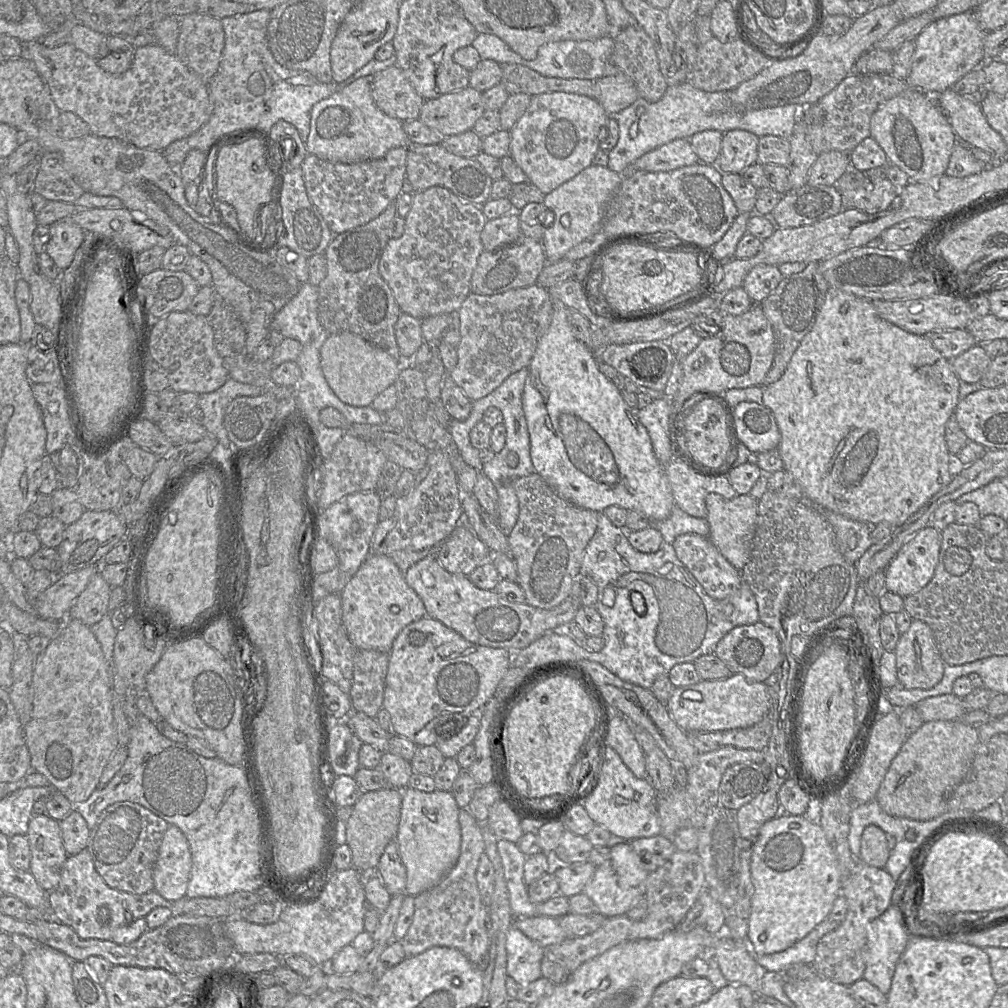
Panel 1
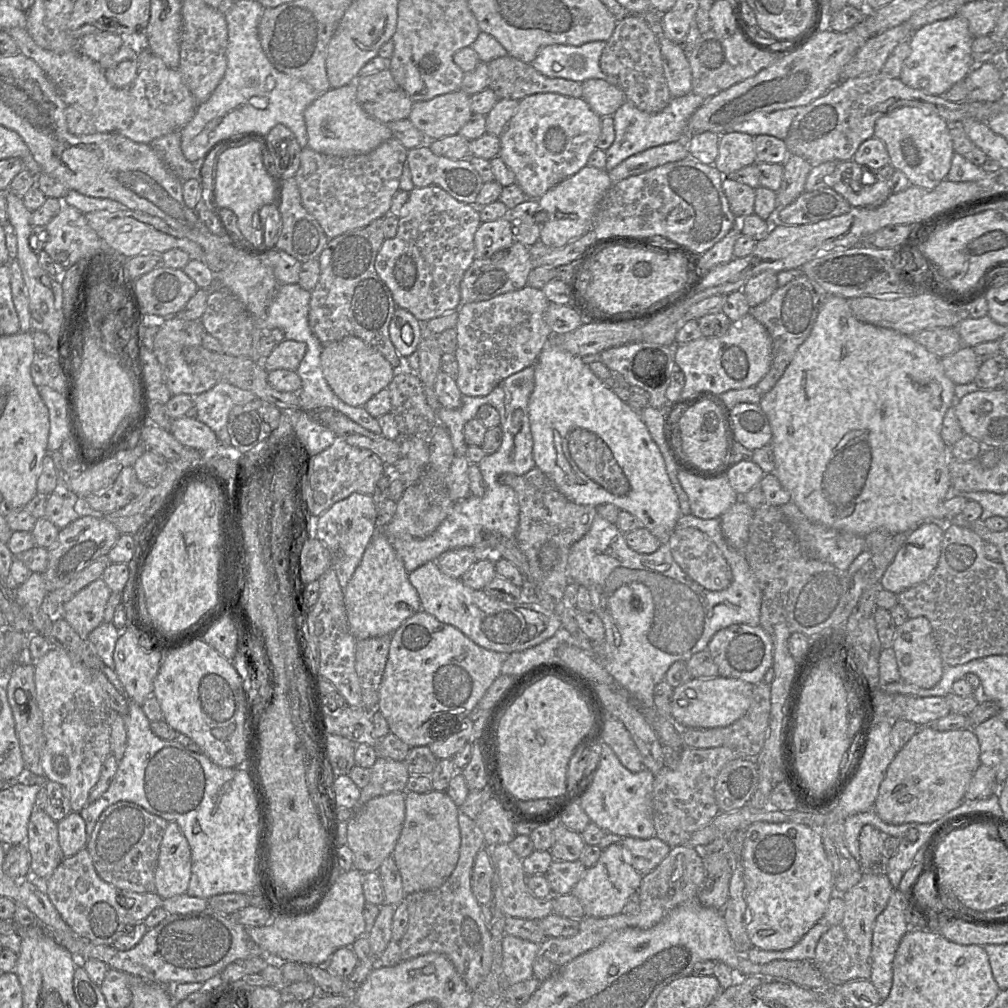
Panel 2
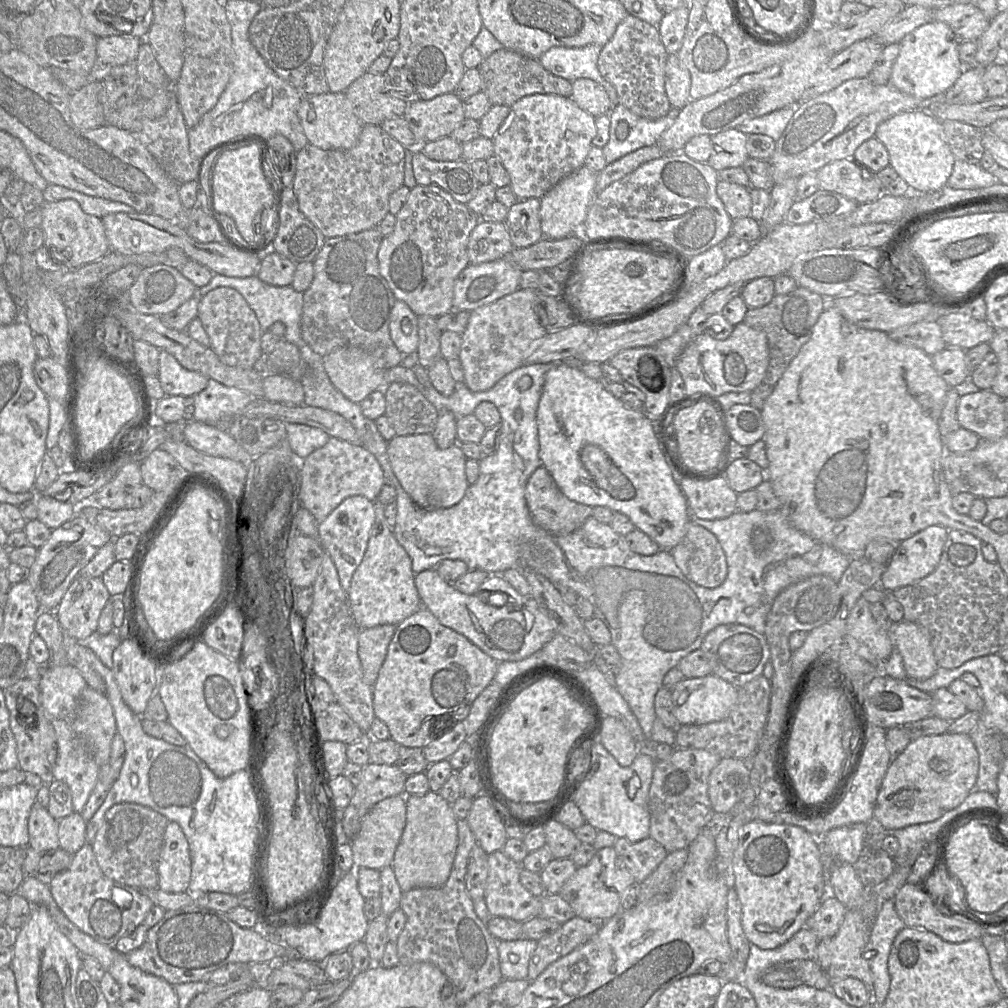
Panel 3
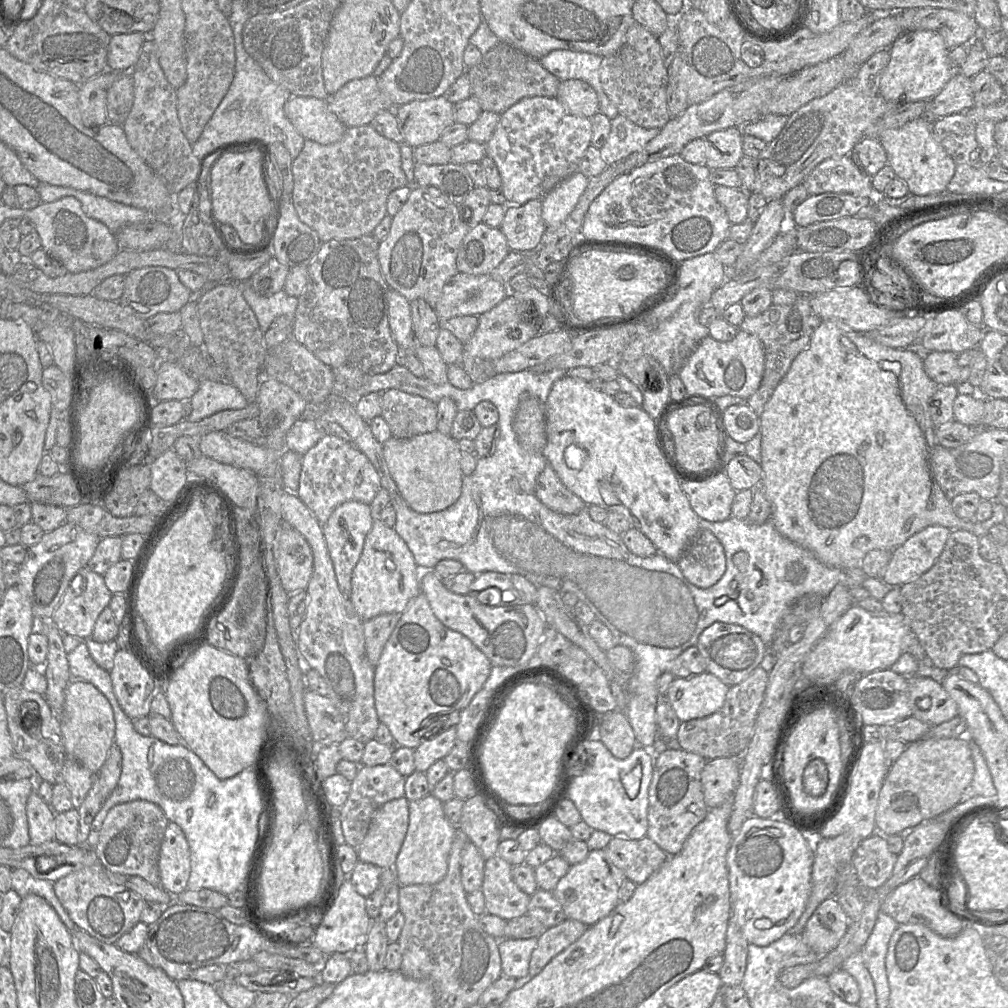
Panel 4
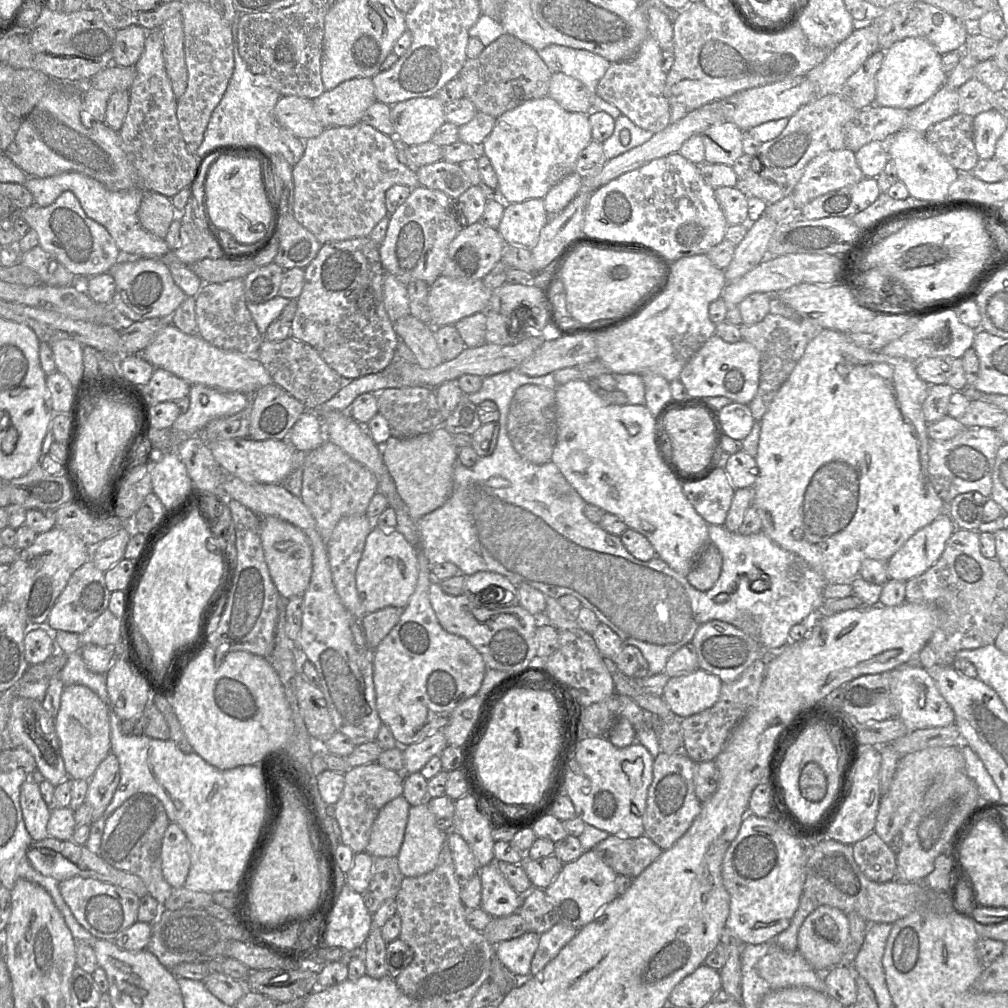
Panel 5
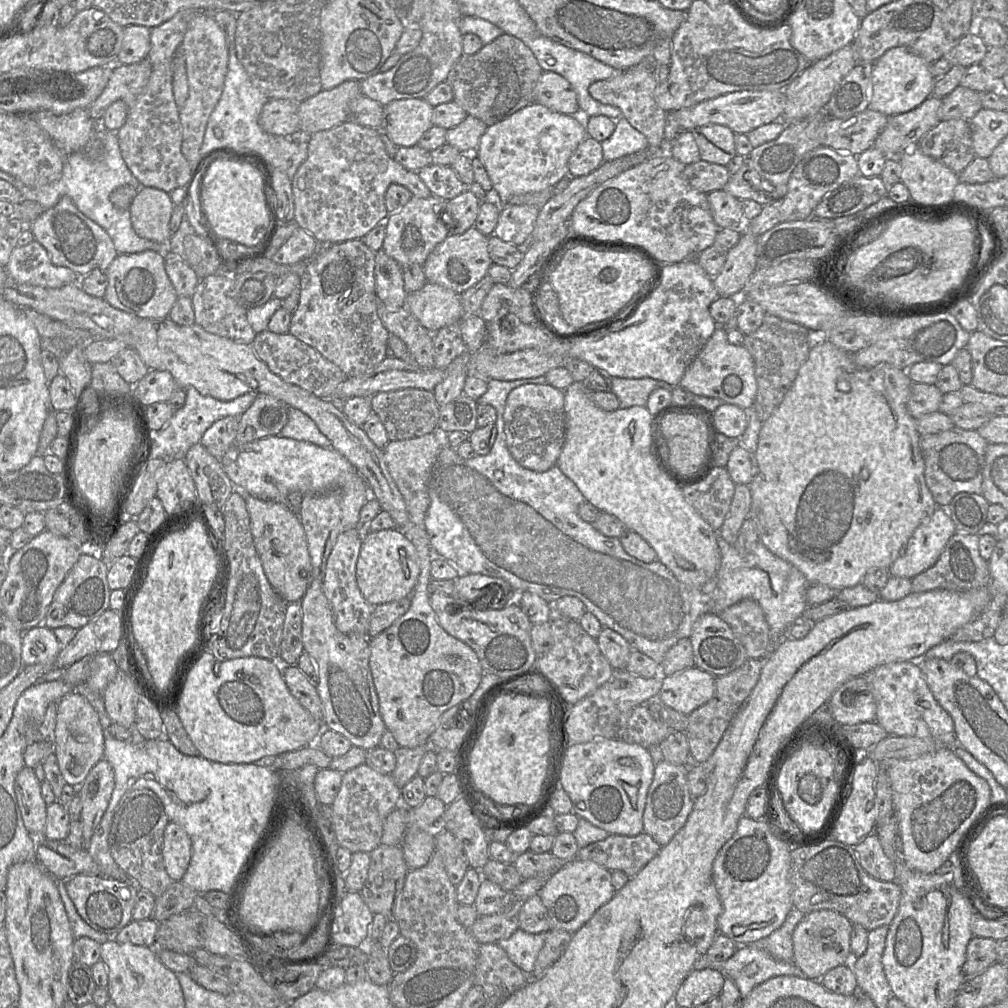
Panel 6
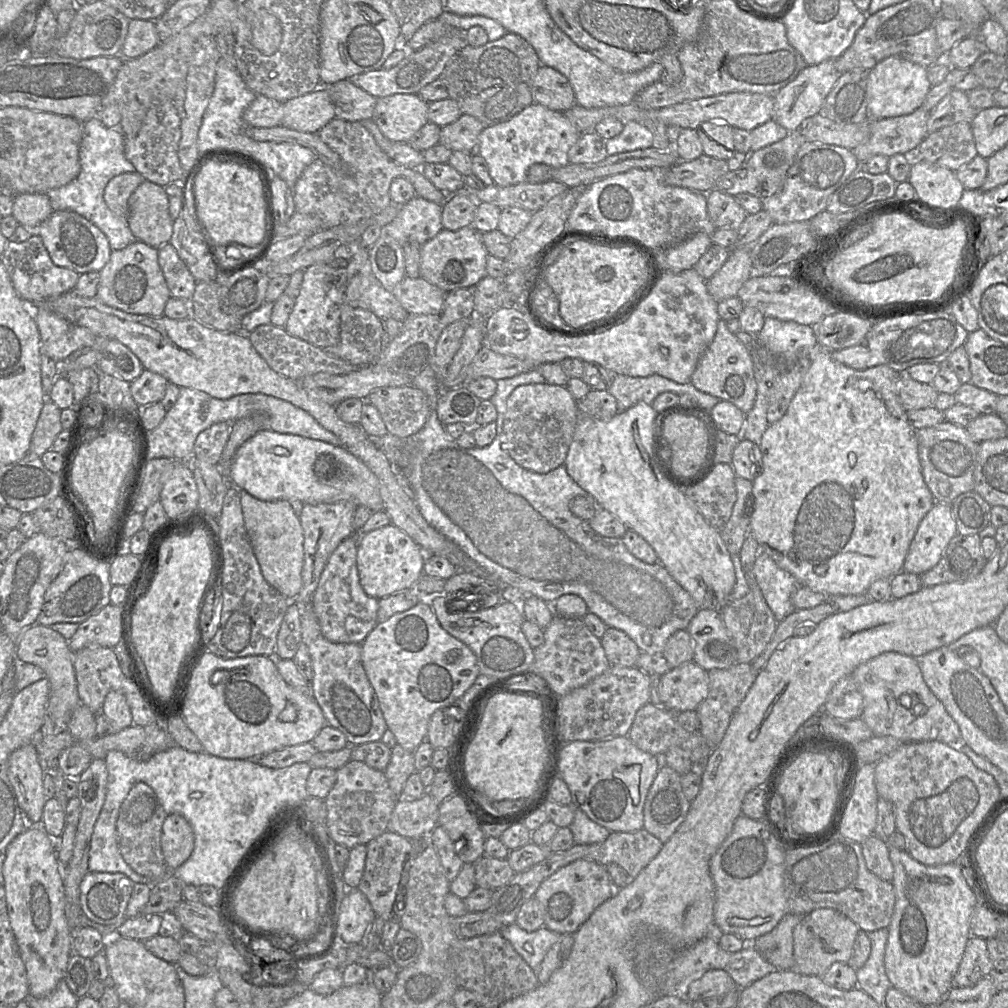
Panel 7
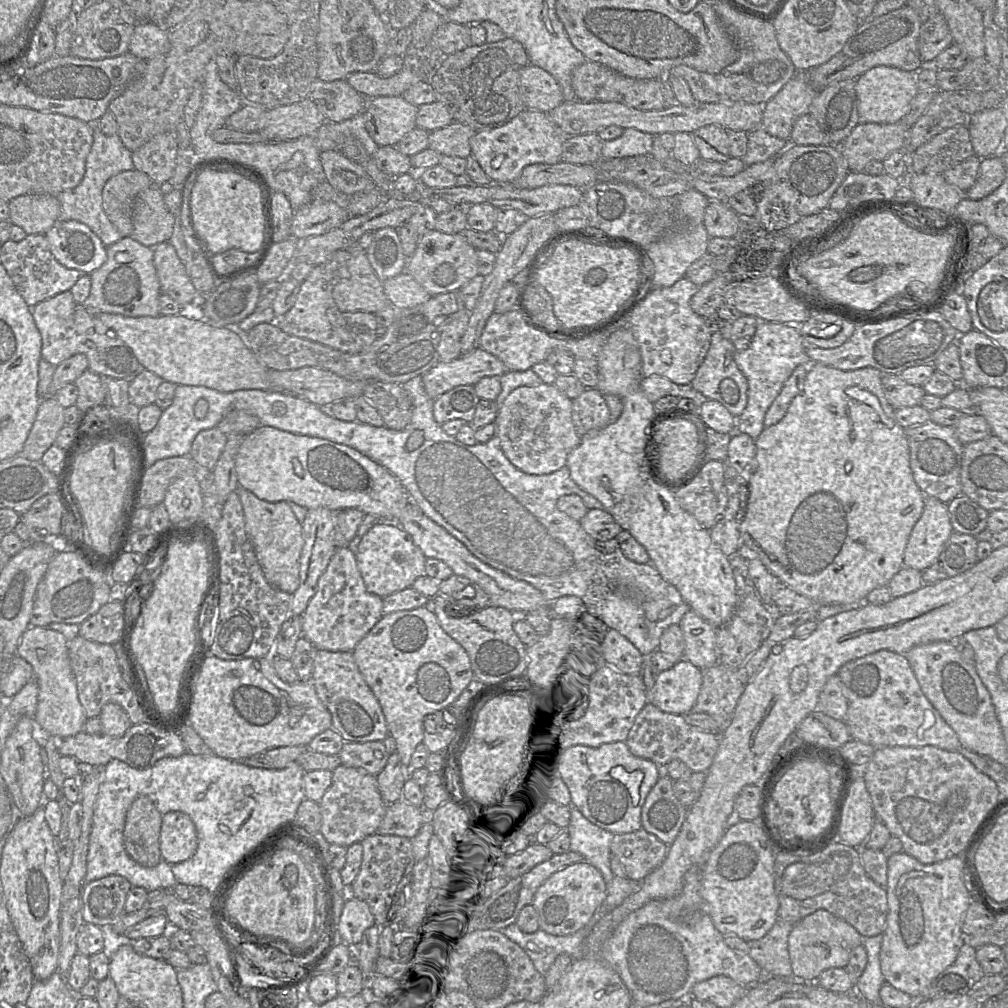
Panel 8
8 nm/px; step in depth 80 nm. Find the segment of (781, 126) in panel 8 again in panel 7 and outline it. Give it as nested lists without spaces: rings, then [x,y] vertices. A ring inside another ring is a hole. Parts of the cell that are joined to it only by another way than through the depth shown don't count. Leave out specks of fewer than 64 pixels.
[[[831,59],[817,65],[807,65],[793,81],[779,90],[773,96],[772,120],[791,132],[799,129],[805,119],[819,114],[825,98],[841,75],[836,70],[834,61],[835,59]]]

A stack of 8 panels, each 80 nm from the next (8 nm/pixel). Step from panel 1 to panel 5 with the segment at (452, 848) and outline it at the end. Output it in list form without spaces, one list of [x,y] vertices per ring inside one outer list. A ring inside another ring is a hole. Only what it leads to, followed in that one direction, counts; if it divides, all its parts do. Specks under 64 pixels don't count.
[[[427,800],[418,806],[410,806],[403,843],[397,855],[398,866],[403,876],[417,877],[434,870],[446,839],[447,833],[437,827]]]

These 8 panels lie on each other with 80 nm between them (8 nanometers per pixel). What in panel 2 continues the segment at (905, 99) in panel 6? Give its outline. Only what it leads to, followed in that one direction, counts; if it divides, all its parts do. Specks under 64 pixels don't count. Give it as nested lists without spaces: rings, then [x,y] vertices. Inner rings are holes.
[[[960,16],[938,20],[919,28],[909,38],[911,53],[903,63],[899,79],[911,88],[941,96],[954,84],[965,79],[975,67],[971,56],[974,39],[967,20]]]

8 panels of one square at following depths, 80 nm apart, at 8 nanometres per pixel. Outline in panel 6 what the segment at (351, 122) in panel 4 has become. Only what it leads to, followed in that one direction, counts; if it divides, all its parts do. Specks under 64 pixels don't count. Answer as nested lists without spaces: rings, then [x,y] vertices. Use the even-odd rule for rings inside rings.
[[[348,80],[299,103],[300,131],[312,135],[347,121],[350,103],[361,94],[360,81]]]

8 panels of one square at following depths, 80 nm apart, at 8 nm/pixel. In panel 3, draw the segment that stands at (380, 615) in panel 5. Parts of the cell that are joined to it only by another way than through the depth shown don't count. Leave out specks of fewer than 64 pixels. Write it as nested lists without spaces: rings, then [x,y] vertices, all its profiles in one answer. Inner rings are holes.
[[[385,624],[360,630],[358,657],[362,666],[364,683],[371,687],[374,687],[377,680],[396,627],[397,625]]]

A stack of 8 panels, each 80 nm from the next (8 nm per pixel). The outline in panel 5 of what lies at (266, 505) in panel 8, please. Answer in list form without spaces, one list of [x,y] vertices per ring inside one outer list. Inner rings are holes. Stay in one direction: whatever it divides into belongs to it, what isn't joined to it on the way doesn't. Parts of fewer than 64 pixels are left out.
[[[261,517],[261,544],[271,580],[284,600],[302,596],[312,575],[312,549],[296,526],[276,517]]]

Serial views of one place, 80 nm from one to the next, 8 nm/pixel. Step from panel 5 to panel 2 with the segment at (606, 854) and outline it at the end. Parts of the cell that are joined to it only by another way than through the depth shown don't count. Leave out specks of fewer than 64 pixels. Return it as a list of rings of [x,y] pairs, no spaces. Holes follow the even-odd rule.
[[[625,837],[621,841],[628,862],[642,876],[654,870],[669,854],[671,847],[658,837]]]

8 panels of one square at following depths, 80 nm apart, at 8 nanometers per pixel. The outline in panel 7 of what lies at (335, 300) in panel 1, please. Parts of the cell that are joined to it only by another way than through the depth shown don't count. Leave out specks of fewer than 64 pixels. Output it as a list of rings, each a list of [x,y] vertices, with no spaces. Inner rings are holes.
[[[352,241],[339,246],[329,261],[317,263],[305,269],[299,295],[295,299],[293,310],[284,330],[288,334],[352,365],[363,367],[374,363],[383,349],[381,340],[384,332],[382,320],[368,310],[349,306],[345,301],[348,281],[367,263],[370,263],[368,249],[360,241]]]

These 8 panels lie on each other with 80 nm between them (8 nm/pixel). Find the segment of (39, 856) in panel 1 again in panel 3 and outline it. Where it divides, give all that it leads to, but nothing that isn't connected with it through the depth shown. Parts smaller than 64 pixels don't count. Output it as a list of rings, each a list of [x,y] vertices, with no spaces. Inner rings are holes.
[[[34,803],[28,818],[28,846],[37,852],[56,850],[59,848],[58,821],[47,808]]]

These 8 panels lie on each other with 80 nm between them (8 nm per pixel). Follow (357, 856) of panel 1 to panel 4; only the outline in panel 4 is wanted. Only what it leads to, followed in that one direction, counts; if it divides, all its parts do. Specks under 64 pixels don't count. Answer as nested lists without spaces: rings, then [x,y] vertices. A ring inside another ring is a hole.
[[[403,796],[374,813],[365,838],[356,848],[358,860],[380,869],[394,867],[409,823],[409,801]]]

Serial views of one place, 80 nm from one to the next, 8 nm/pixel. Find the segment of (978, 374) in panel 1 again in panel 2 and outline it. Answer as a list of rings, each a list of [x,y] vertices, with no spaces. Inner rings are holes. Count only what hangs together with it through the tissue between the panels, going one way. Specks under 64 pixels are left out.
[[[963,346],[958,351],[940,358],[946,376],[955,384],[967,384],[974,381],[980,361],[973,347]]]

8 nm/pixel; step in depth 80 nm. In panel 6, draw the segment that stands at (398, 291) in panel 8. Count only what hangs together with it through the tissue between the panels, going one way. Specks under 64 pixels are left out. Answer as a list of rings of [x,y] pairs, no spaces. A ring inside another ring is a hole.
[[[438,284],[425,286],[406,295],[406,309],[432,333],[463,318],[461,295]]]

